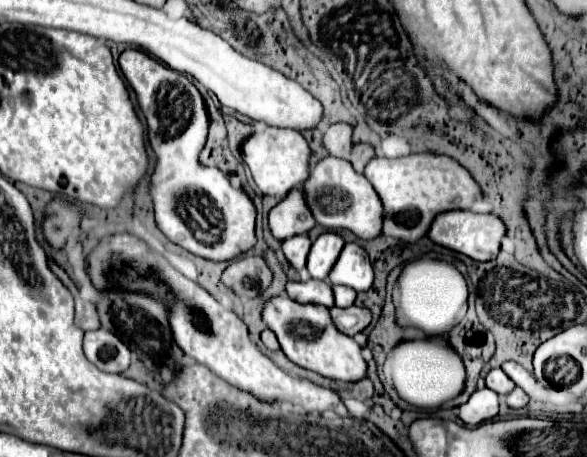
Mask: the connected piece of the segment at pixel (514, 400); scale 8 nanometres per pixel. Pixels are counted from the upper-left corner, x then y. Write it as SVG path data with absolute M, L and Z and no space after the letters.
M516 387L516 389L514 389L510 395L506 395L504 399L506 399L506 403L508 403L510 407L514 407L514 409L522 409L522 407L526 407L528 401L530 401L528 395L526 395L520 387Z

